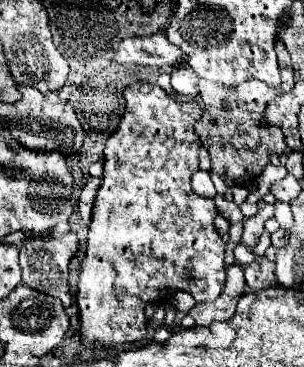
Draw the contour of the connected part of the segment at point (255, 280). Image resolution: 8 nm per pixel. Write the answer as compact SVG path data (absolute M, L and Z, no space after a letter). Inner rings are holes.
M266 256L256 258L246 270L246 284L252 290L264 290L270 286L276 286L276 276L274 276L274 262L268 260Z

